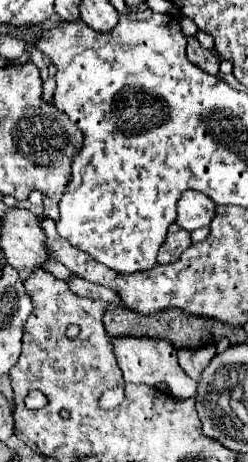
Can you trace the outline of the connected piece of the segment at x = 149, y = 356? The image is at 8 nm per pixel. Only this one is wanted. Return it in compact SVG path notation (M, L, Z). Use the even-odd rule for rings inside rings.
M118 336L110 338L112 348L116 354L116 360L122 368L124 380L126 382L136 382L136 384L148 384L148 386L160 386L166 384L170 388L170 393L176 399L187 399L196 395L196 384L182 372L182 368L176 362L176 350L168 340L158 340L158 338L132 338L132 336Z

